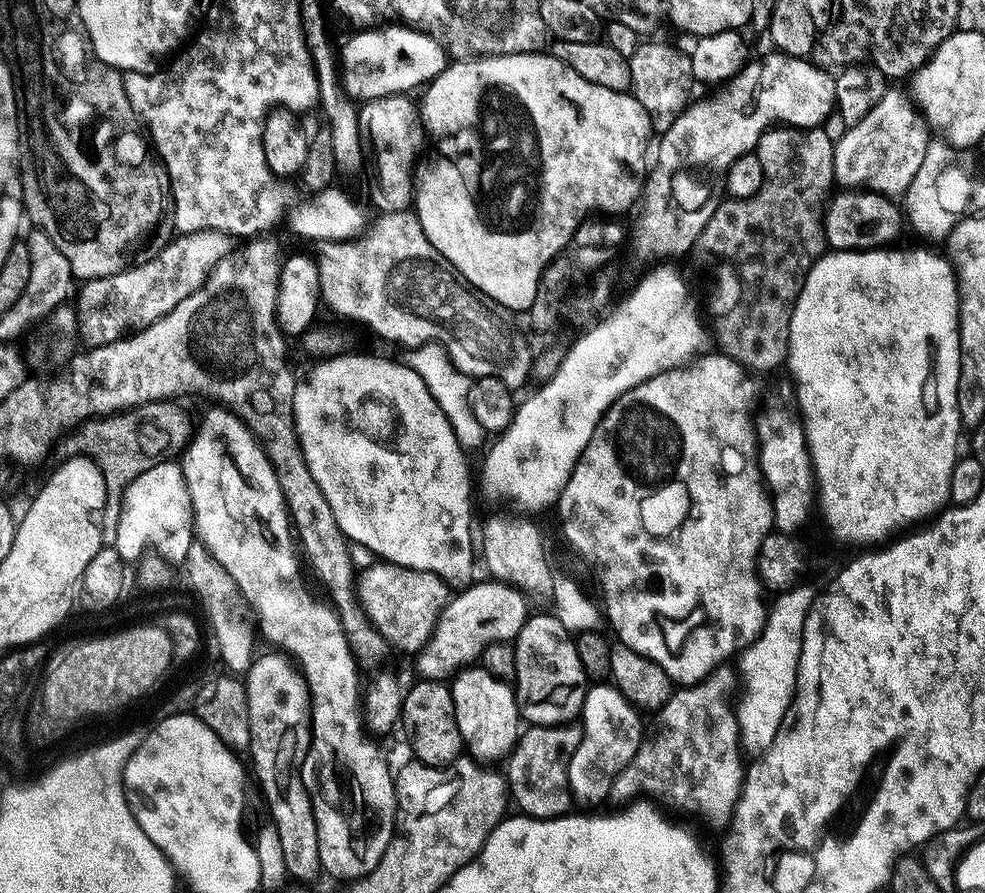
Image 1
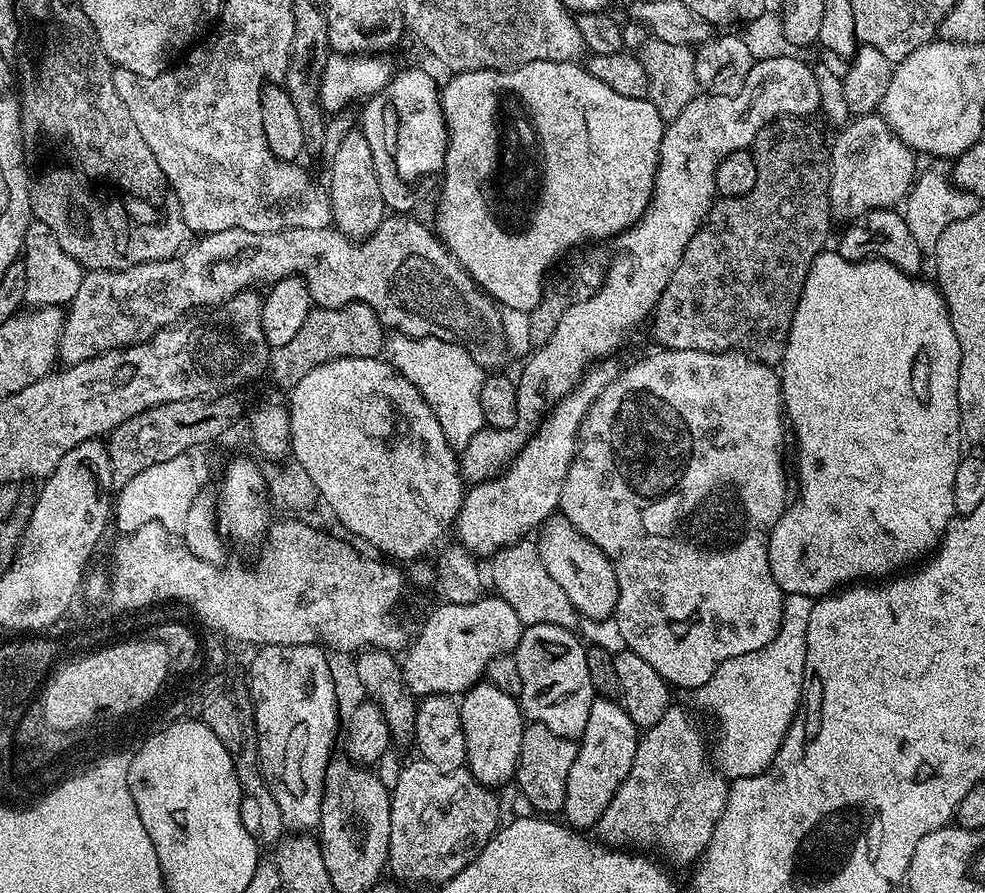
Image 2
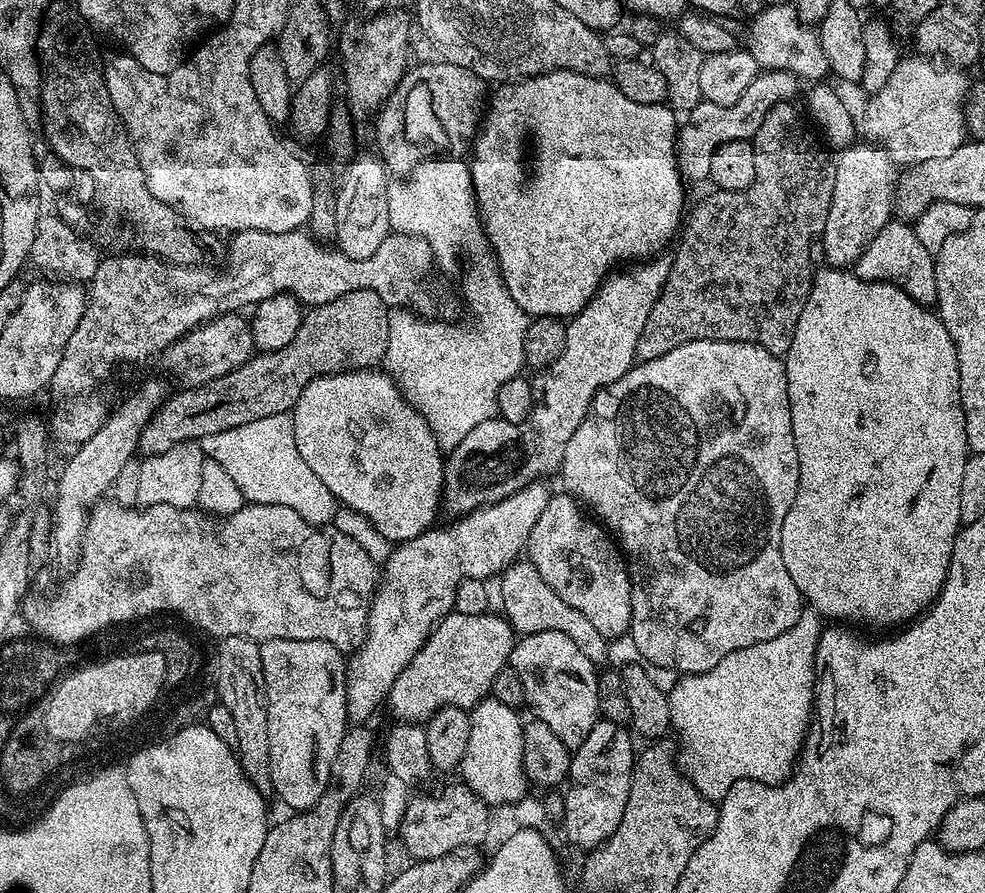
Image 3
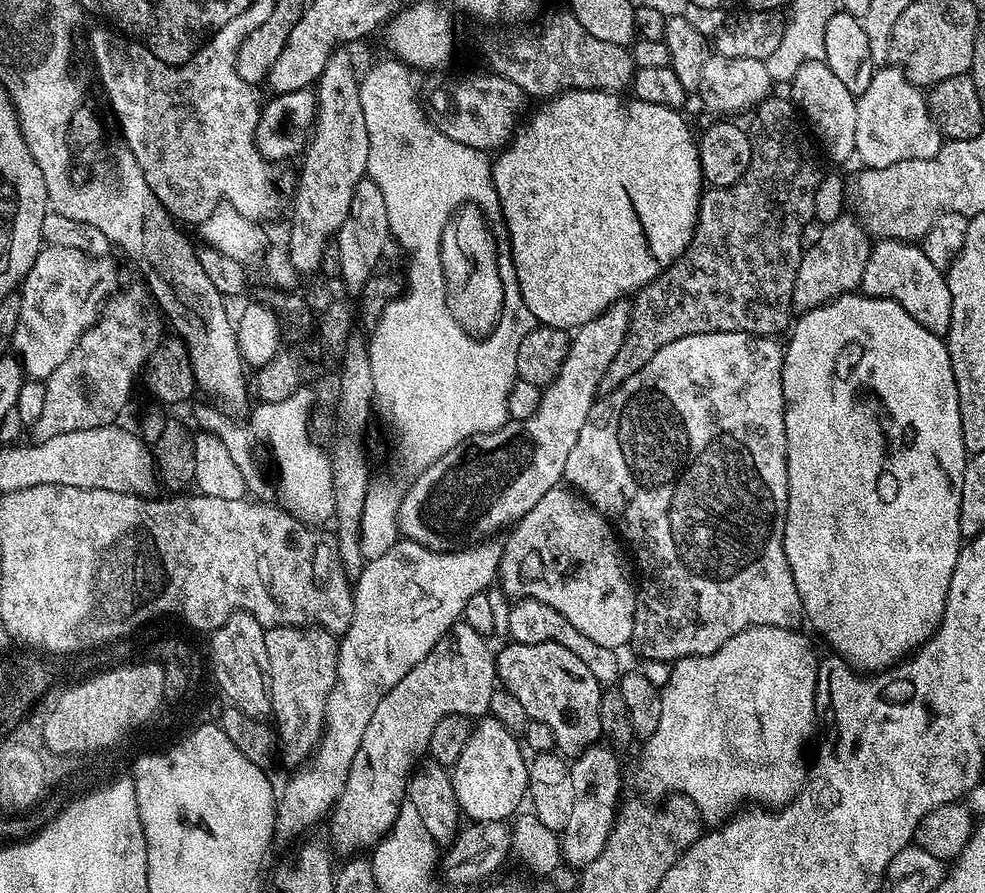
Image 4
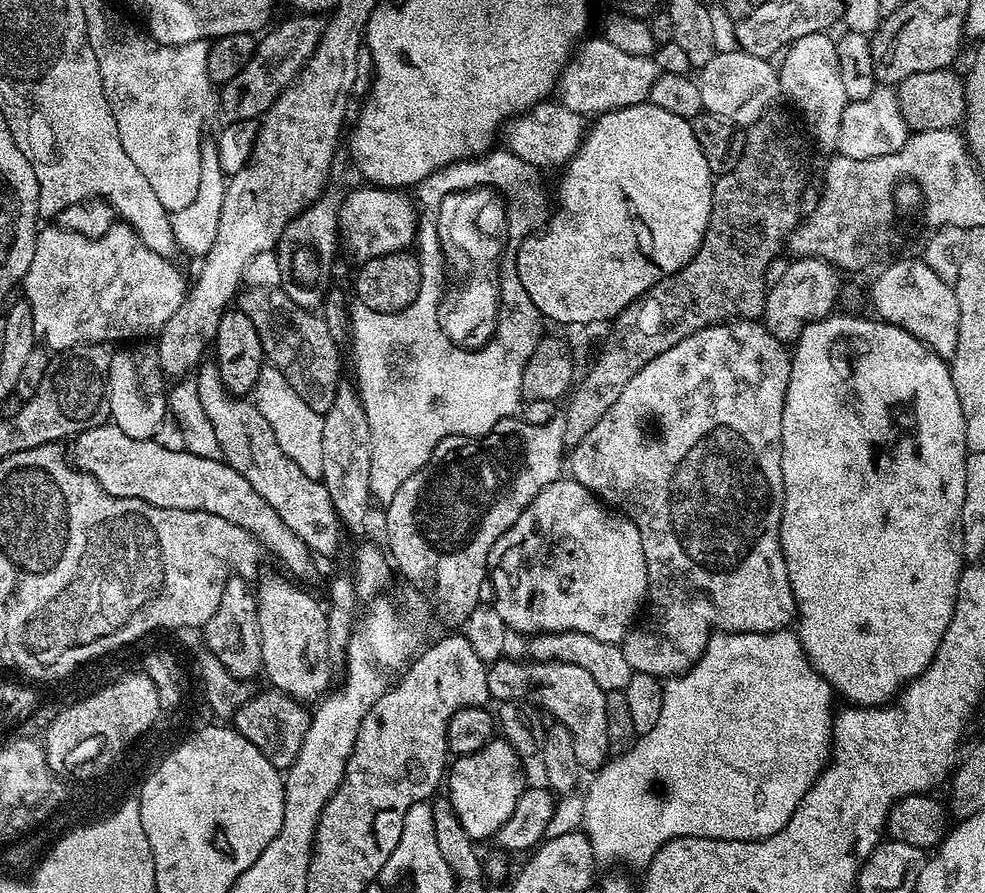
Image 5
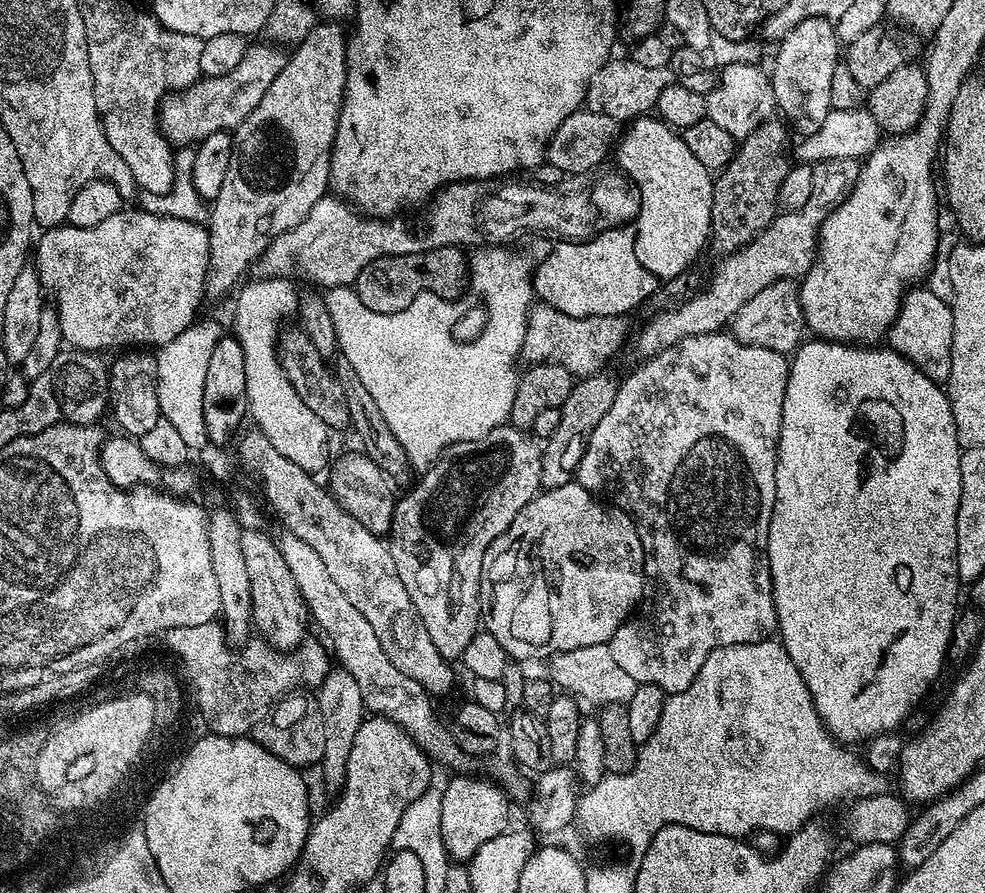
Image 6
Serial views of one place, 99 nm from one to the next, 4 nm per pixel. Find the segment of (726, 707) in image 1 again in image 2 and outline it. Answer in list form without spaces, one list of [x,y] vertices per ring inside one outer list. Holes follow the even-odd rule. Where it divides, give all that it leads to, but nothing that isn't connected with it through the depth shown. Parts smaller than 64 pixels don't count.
[[[673,706],[666,710],[666,714],[654,726],[650,726],[637,739],[636,749],[634,750],[634,762],[630,766],[630,774],[626,774],[626,778],[622,782],[622,786],[618,786],[618,790],[614,794],[614,798],[610,798],[610,802],[606,806],[606,810],[602,814],[598,825],[598,832],[601,832],[603,843],[608,846],[628,846],[624,844],[633,844],[633,849],[648,850],[644,848],[653,848],[656,852],[661,852],[668,860],[673,860],[676,864],[688,864],[699,861],[703,856],[706,846],[710,842],[710,838],[714,834],[714,826],[718,826],[718,818],[722,818],[722,810],[726,806],[726,798],[728,797],[729,781],[710,763],[709,745],[704,745],[704,736],[700,733],[700,728],[696,725],[696,720],[684,708]]]

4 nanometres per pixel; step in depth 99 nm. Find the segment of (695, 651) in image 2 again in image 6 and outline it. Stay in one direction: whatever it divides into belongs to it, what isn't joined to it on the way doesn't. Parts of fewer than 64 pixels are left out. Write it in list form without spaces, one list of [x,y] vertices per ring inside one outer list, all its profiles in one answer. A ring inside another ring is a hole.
[[[724,330],[679,340],[673,348],[657,352],[645,360],[648,361],[637,372],[632,372],[624,381],[619,381],[614,406],[606,410],[606,418],[598,422],[598,430],[594,430],[585,446],[585,454],[575,479],[587,492],[603,498],[609,505],[632,517],[644,551],[644,578],[650,596],[652,592],[652,600],[645,599],[639,605],[638,615],[625,620],[612,635],[607,643],[610,654],[614,654],[618,666],[627,670],[630,678],[634,678],[637,684],[653,684],[664,693],[671,694],[691,686],[698,670],[702,670],[702,662],[706,662],[706,658],[714,650],[729,648],[735,644],[757,644],[777,635],[776,602],[772,593],[772,575],[768,569],[768,535],[776,505],[776,452],[780,448],[782,410],[790,364],[785,353],[766,350],[757,344],[743,344]]]

